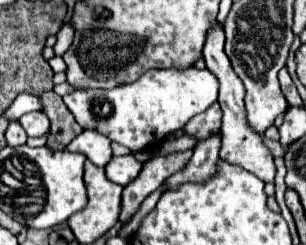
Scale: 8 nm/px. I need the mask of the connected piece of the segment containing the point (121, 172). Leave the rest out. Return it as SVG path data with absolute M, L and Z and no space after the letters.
M122 155L122 157L112 157L112 161L104 167L106 177L112 183L118 183L126 187L142 169L142 163L134 159L134 155Z

